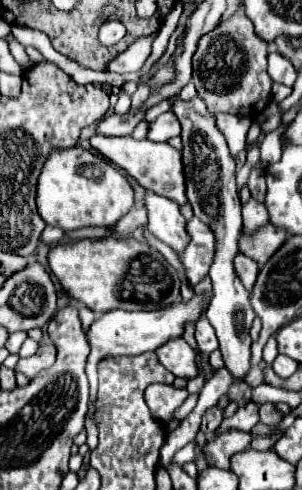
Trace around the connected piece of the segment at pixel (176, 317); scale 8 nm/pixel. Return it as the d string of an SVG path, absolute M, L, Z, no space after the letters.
M195 294L191 300L183 302L173 302L165 308L159 310L151 310L151 312L125 312L125 310L111 310L109 314L103 314L99 320L93 322L87 340L91 344L91 354L87 359L87 377L90 387L90 397L88 403L88 413L86 415L85 430L87 432L86 444L90 451L94 450L98 445L98 428L94 420L95 400L98 393L98 374L97 363L103 356L135 356L135 354L143 354L149 350L157 350L159 346L163 346L169 340L181 338L185 332L185 324L189 322L197 322L203 312L209 306L209 298L205 294Z

